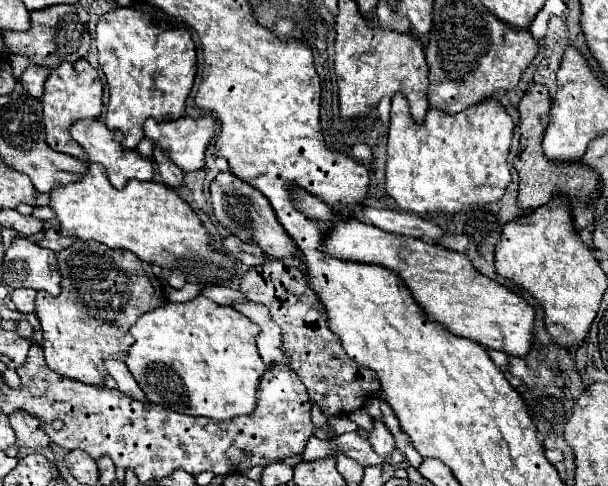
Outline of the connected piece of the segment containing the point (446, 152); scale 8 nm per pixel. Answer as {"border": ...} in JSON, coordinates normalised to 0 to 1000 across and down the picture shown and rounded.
{"border":[[[651,195],[645,204],[638,270],[635,401],[648,409],[658,434],[684,442],[750,442],[776,422],[822,414],[842,372],[832,335],[842,265],[842,241],[816,204],[753,237],[707,224],[701,249],[684,257],[671,233],[671,212],[661,195]]]}

